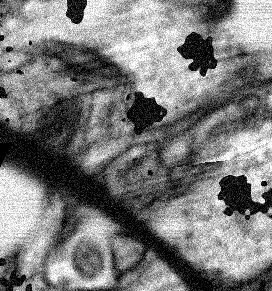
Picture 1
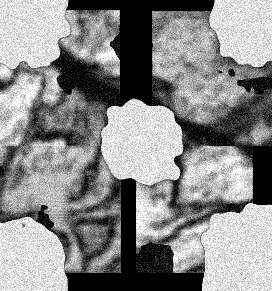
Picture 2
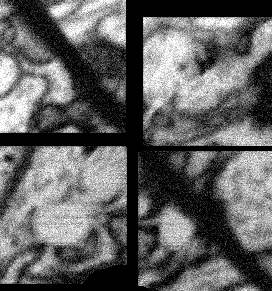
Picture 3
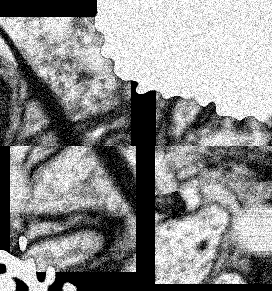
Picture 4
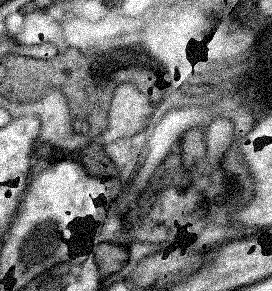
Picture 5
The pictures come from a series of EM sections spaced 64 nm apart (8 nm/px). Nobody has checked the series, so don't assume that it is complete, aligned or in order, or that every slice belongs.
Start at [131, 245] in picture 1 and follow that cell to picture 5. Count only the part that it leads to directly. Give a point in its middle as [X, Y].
[110, 259]

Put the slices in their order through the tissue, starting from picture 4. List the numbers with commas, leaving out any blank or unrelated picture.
4, 1, 2, 3, 5

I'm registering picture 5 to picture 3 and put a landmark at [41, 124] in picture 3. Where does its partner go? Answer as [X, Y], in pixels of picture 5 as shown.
[38, 155]

